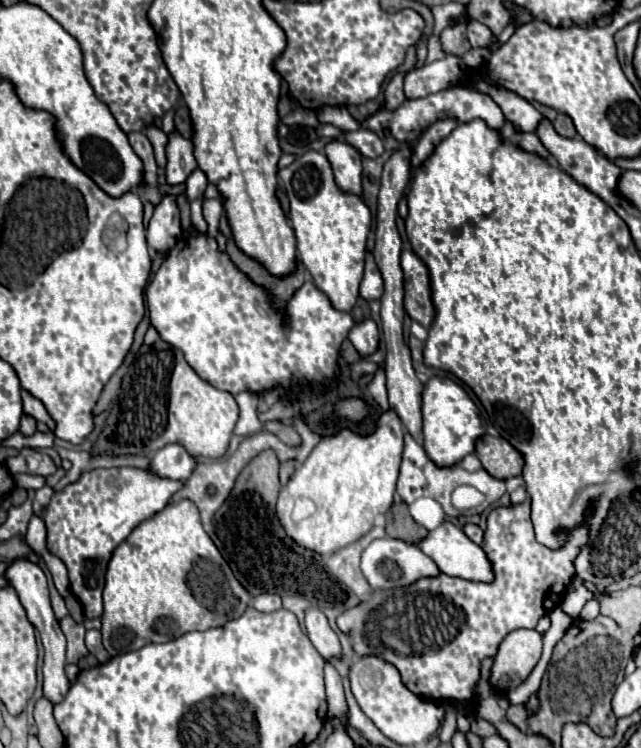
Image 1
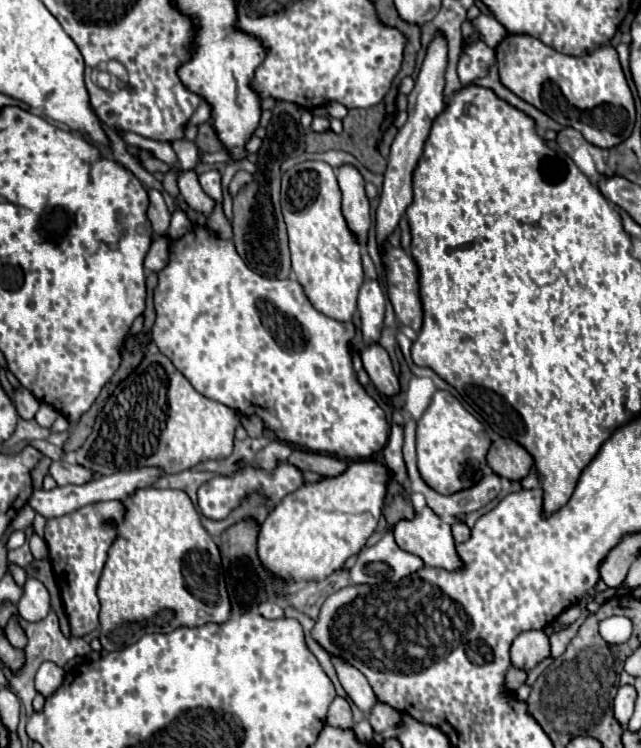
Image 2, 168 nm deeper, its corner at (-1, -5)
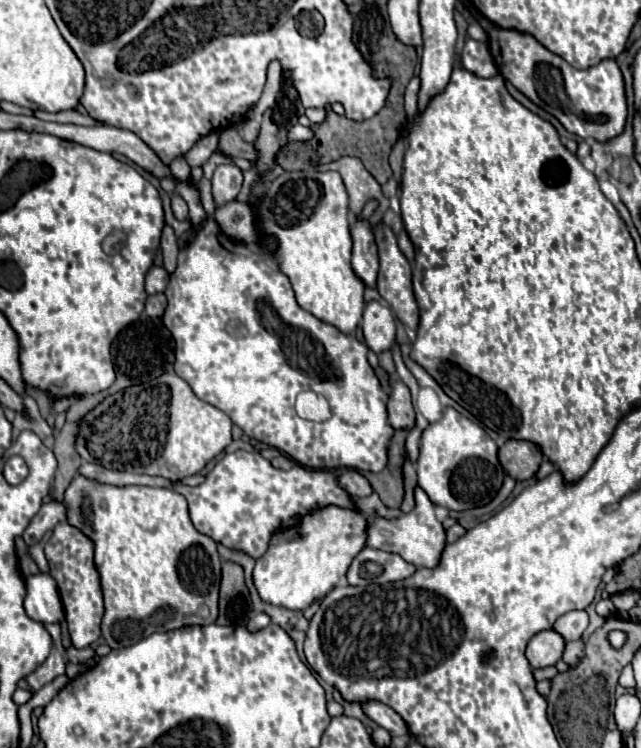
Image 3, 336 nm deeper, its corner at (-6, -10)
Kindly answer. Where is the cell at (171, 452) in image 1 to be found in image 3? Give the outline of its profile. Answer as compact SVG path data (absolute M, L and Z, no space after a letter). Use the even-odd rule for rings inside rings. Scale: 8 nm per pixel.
M50 501L50 503L44 503L40 507L40 511L32 517L30 525L26 527L24 531L24 543L30 547L34 543L38 543L46 531L50 531L56 523L64 521L66 519L66 507L64 503L58 503L58 501Z

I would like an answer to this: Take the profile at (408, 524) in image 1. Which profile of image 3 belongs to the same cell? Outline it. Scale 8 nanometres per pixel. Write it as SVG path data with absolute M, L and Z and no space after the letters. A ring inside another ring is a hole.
M406 431L394 433L388 445L388 465L380 473L362 471L362 475L370 481L374 491L388 507L400 507L404 497L404 483L402 483L402 465L406 457L404 439L406 439Z

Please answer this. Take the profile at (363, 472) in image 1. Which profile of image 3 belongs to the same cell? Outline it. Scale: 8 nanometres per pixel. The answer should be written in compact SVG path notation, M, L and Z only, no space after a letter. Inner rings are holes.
M326 507L320 511L312 511L302 519L298 527L282 529L274 535L268 551L256 561L252 581L254 587L264 603L286 607L292 611L304 611L310 607L316 599L324 597L332 587L338 585L338 581L346 575L352 559L360 553L360 549L366 545L366 517L360 511L348 511L340 507Z

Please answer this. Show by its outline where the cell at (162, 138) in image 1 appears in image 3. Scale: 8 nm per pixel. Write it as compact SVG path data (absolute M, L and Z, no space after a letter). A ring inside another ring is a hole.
M178 193L172 195L172 211L174 211L174 215L176 215L178 221L186 221L186 219L188 219L188 207L186 207L186 201L184 201Z

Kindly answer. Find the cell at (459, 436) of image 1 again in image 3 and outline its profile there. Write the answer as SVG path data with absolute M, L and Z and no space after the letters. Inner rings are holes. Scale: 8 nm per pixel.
M446 409L442 419L428 425L422 433L416 473L418 485L426 491L430 501L450 511L468 511L488 505L500 491L506 475L498 461L498 447L490 435L454 409Z

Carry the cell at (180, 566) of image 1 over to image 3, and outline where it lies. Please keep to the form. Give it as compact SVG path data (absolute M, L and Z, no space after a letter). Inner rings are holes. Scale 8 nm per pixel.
M76 475L64 493L64 505L68 509L68 523L94 543L94 565L100 575L106 609L102 637L112 649L134 645L150 633L164 633L186 625L210 625L216 621L220 555L216 543L194 529L186 499L180 493L160 487L114 487Z

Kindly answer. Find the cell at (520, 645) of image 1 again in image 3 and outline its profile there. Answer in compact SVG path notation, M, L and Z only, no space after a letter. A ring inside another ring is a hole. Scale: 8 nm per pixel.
M546 629L542 633L536 633L530 639L530 643L526 647L526 657L532 667L556 665L556 661L564 653L564 647L566 647L564 637L554 629Z

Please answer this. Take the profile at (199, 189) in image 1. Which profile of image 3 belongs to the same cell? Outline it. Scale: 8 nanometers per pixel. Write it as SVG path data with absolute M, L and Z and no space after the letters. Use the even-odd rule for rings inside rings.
M220 165L214 171L212 177L212 193L214 193L214 201L216 205L228 203L232 199L236 199L240 187L242 187L242 169L236 165Z

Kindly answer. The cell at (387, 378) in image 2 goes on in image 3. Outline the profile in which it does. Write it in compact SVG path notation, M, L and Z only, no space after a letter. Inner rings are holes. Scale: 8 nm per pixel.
M392 383L390 391L390 401L388 401L388 415L390 415L390 425L394 429L414 429L414 407L410 401L410 391L404 383Z

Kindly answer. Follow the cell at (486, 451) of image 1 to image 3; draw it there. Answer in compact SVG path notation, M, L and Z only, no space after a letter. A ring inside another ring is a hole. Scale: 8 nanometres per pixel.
M508 439L500 447L498 457L506 473L514 479L530 479L542 463L540 447L530 441L518 441L518 439Z

